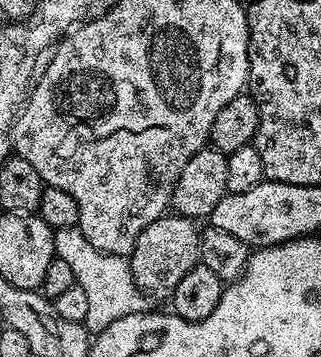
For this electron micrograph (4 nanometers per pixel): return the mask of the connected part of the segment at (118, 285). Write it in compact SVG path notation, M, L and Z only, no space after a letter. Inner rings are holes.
M78 227L55 229L55 259L65 262L73 269L75 283L81 286L81 290L85 290L89 301L89 314L85 321L88 333L104 332L119 318L148 311L147 297L141 290L137 290L137 282L133 282L130 259L97 250L97 246L91 245L89 238L85 238Z

